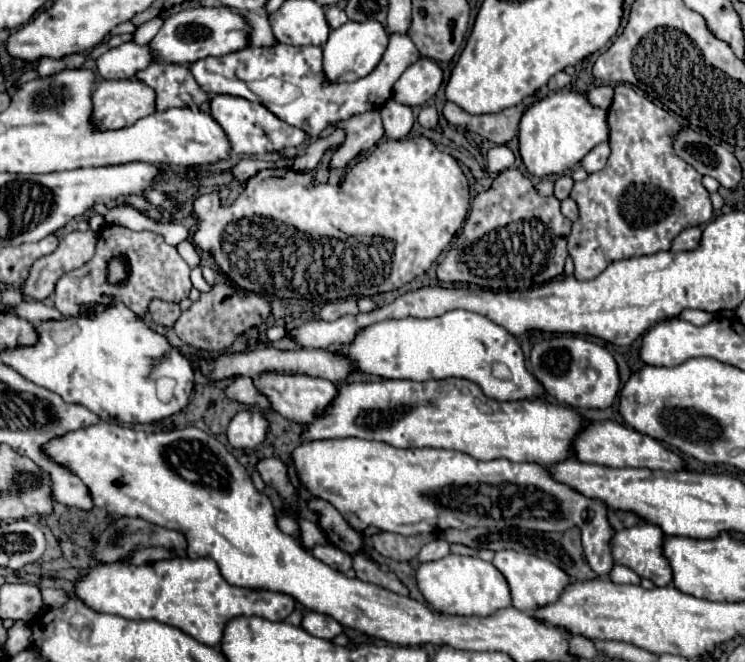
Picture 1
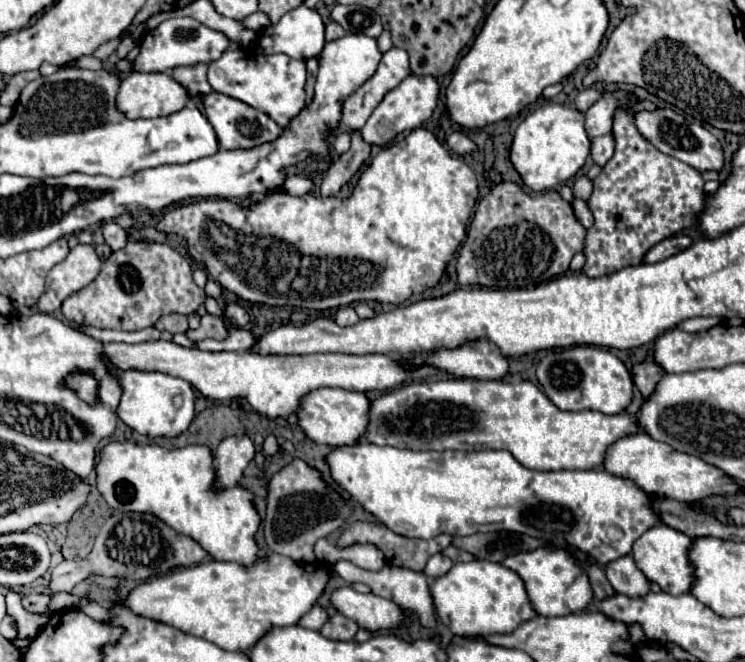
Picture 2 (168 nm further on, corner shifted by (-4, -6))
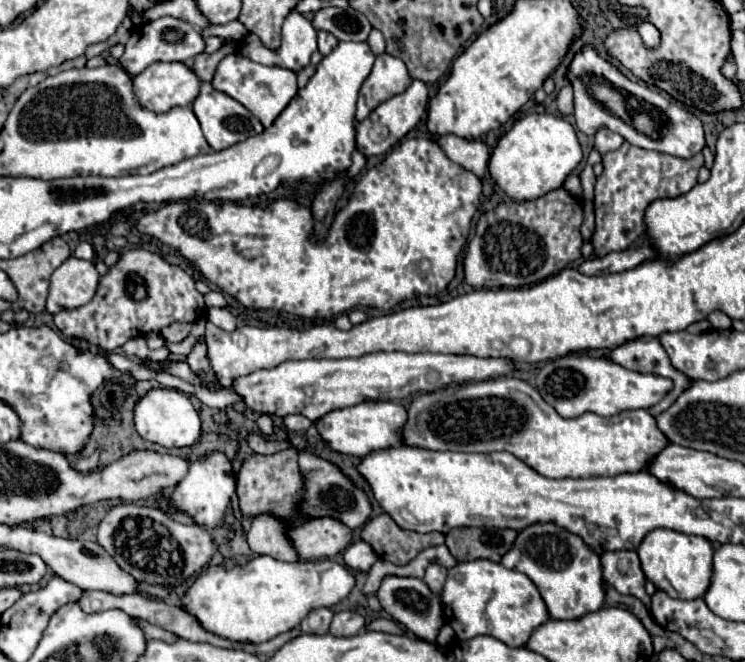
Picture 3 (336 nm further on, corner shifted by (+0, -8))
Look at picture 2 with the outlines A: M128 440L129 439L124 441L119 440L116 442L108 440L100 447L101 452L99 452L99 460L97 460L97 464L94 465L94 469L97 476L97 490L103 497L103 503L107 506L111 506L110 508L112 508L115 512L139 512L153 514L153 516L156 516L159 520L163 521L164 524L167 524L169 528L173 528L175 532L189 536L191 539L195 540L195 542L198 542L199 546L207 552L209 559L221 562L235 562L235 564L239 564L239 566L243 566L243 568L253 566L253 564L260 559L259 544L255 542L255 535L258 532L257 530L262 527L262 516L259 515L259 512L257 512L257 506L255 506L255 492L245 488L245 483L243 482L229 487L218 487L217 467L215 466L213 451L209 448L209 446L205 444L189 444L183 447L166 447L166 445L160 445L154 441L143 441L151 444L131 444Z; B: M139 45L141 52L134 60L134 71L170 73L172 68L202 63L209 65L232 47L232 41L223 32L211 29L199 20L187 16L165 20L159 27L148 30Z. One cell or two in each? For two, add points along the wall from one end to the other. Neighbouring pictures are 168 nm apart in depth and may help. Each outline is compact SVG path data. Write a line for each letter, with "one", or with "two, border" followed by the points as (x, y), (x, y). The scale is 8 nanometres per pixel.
A: one
B: one

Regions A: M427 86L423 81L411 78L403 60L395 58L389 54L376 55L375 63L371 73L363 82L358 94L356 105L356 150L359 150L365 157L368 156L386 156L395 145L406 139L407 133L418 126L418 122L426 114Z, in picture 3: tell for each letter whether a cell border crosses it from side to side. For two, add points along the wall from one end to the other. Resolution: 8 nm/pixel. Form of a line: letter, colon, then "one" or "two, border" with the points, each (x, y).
A: two, border (414, 79), (402, 92), (379, 103), (362, 120), (357, 122)

